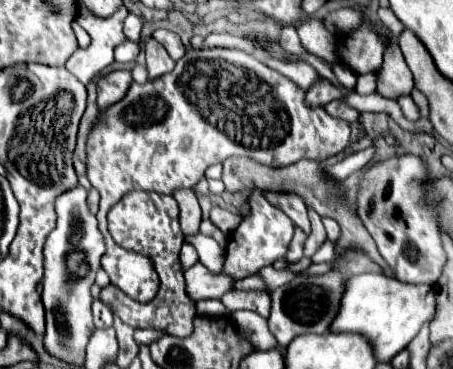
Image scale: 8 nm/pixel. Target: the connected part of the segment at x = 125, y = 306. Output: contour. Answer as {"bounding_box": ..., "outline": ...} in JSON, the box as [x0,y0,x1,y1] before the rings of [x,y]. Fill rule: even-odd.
{"bounding_box":[100,191,196,337],"outline":[[[132,191],[108,213],[108,229],[112,239],[134,253],[144,253],[150,257],[152,265],[158,269],[160,289],[158,295],[148,303],[138,303],[126,293],[120,293],[114,285],[102,289],[100,299],[110,305],[112,313],[122,319],[122,323],[134,329],[162,329],[176,337],[188,337],[192,333],[192,321],[196,317],[196,307],[184,291],[184,275],[180,269],[180,247],[184,235],[178,223],[178,205],[172,195],[160,195],[152,191]]]}

